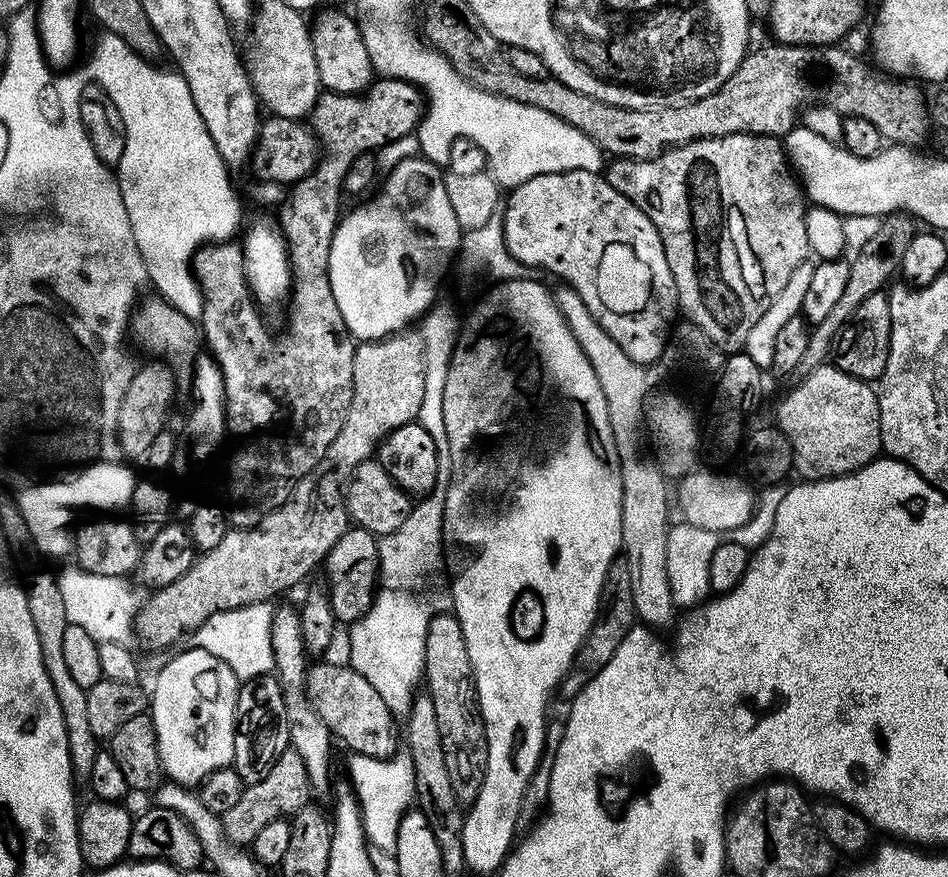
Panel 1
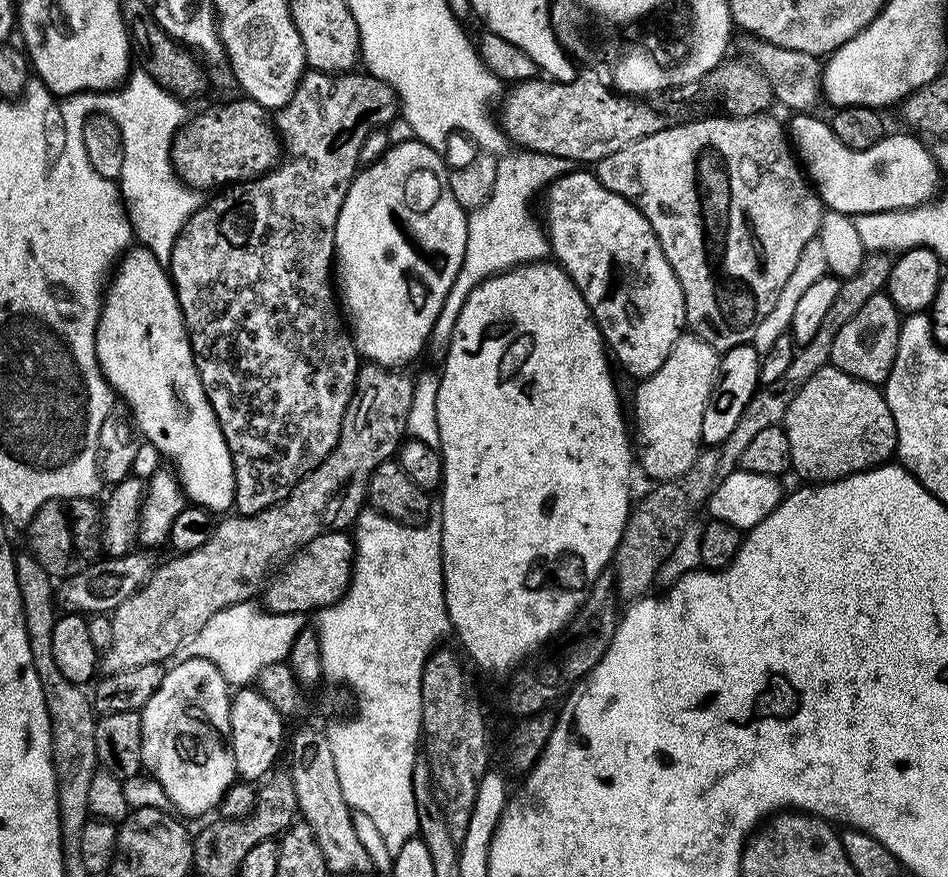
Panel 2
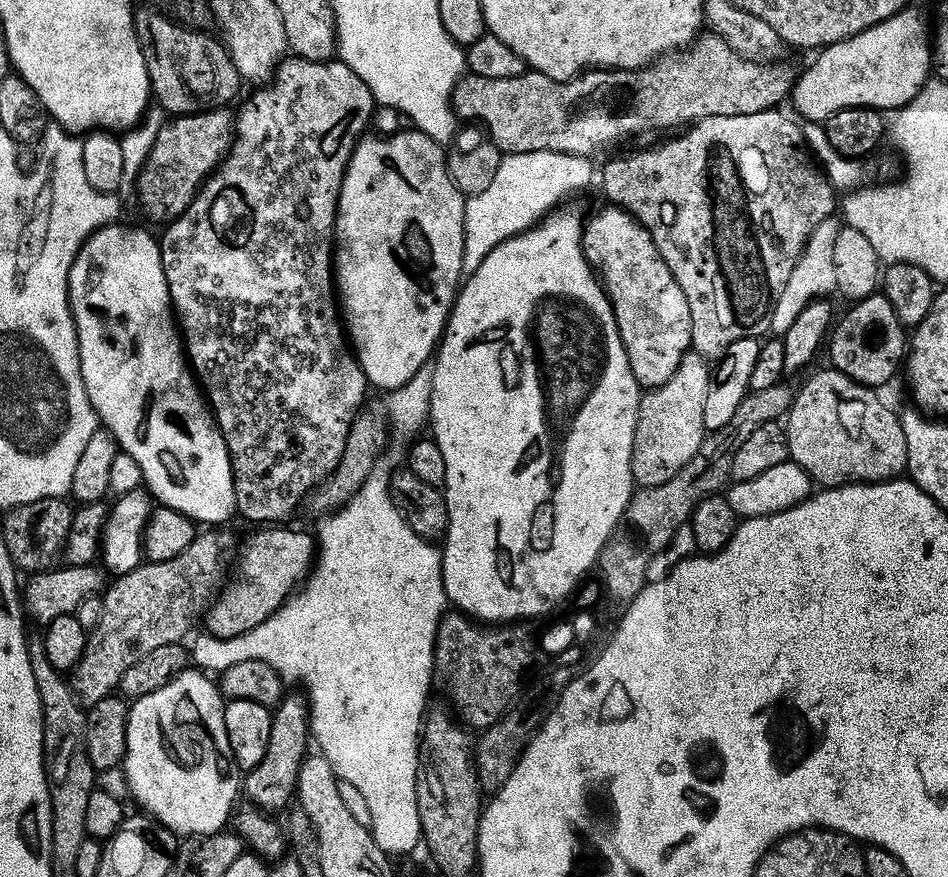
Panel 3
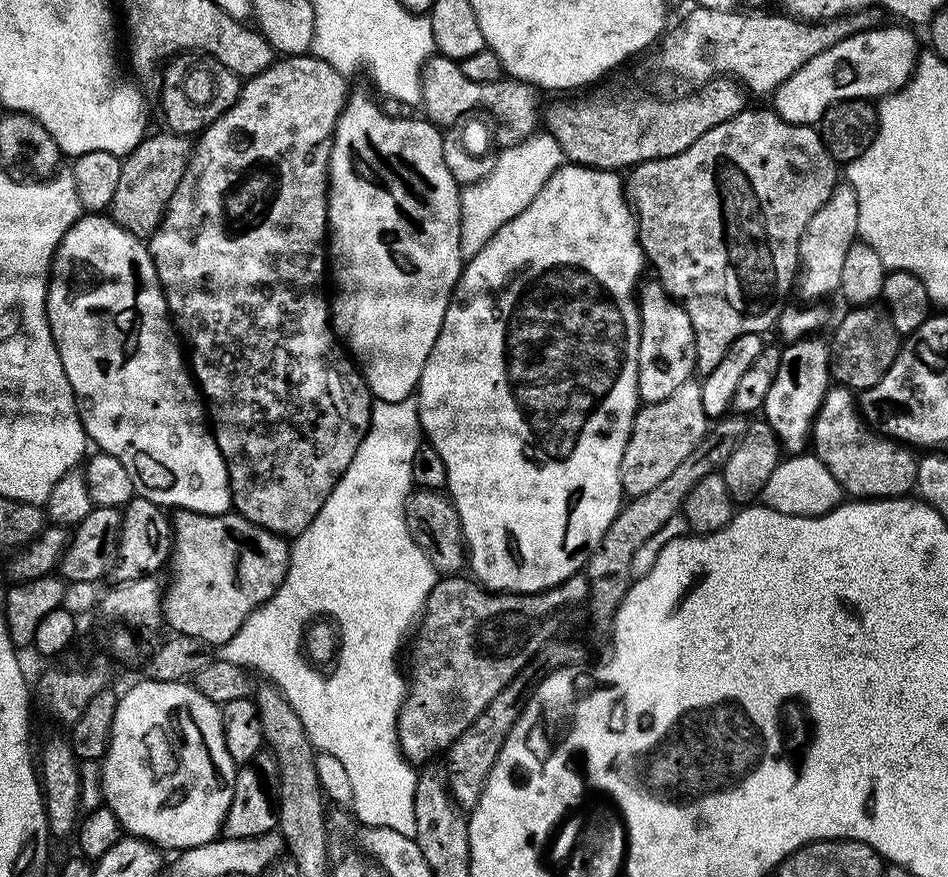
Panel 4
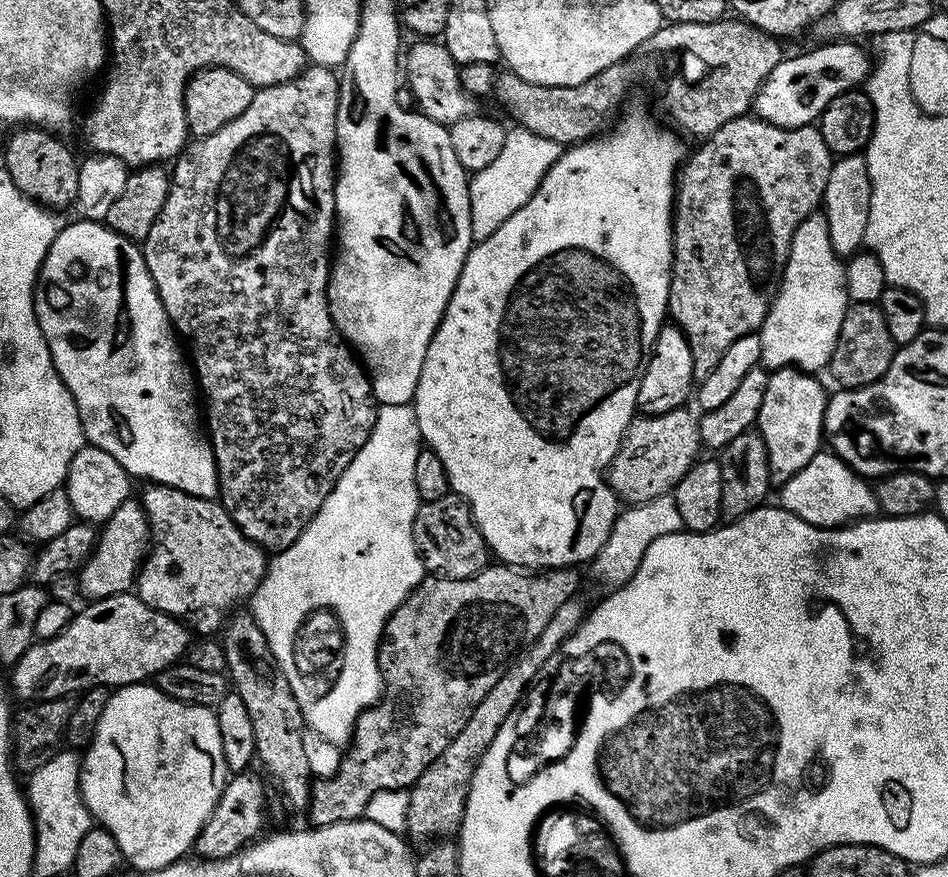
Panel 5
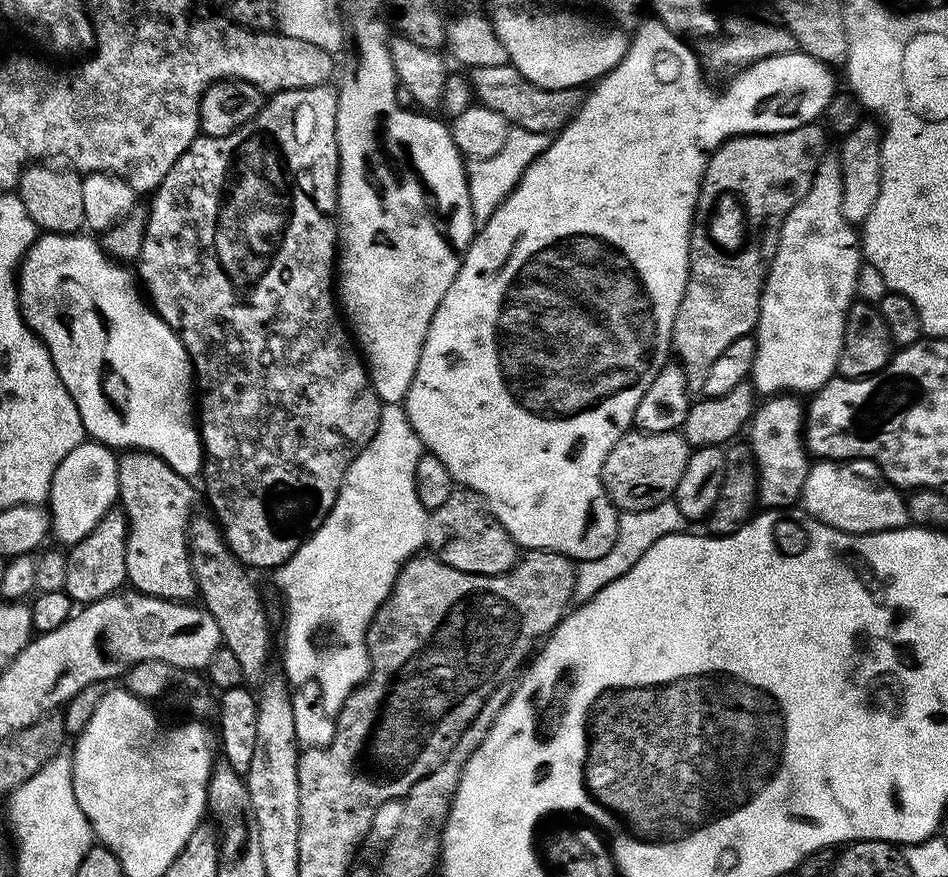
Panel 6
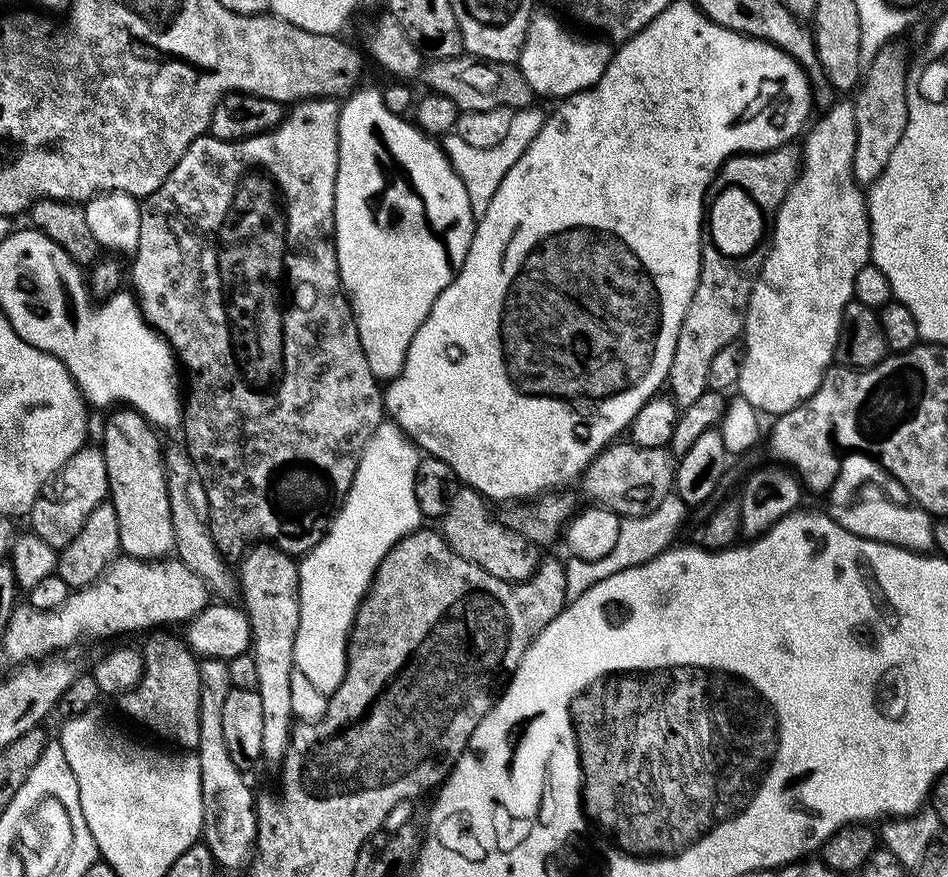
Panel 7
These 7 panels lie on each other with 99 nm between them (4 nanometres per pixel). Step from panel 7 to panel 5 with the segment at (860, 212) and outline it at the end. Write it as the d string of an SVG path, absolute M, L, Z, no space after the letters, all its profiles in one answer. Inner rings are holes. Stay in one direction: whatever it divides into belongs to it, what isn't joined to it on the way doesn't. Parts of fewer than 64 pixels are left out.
M823 214L808 216L800 223L798 230L794 230L780 287L772 297L772 305L768 308L764 325L758 333L762 342L760 364L763 367L769 370L794 367L813 374L819 373L819 368L827 369L834 346L838 342L838 330L842 330L842 318L850 303L844 265L845 261L836 253L830 242L830 230L826 226L826 218Z

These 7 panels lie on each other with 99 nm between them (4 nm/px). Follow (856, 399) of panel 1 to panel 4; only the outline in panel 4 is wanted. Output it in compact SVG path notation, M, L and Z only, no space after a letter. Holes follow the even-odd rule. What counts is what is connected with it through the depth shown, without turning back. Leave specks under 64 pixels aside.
M843 386L829 387L826 398L820 403L820 413L812 421L810 444L815 456L834 474L841 489L847 495L849 492L849 497L870 500L911 497L918 488L918 460L913 449L883 434L877 434L865 423L855 407L844 412L844 404L851 400L853 403L854 396L849 389Z

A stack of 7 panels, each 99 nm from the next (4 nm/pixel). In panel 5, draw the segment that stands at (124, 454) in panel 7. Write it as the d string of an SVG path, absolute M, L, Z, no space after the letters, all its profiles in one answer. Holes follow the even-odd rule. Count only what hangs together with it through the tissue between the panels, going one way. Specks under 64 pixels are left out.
M149 483L145 488L142 503L148 515L150 547L140 565L135 591L142 602L176 617L193 633L219 633L231 608L239 600L247 601L262 582L265 549L248 540L215 499L207 500L165 484Z

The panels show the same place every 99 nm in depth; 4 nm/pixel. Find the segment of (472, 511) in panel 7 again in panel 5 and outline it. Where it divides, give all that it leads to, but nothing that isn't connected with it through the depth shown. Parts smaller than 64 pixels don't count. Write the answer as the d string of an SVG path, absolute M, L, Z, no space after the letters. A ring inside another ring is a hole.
M455 494L443 496L434 502L421 503L416 511L412 533L420 559L424 562L425 573L438 578L461 580L477 576L489 567L488 544L472 520L471 508Z

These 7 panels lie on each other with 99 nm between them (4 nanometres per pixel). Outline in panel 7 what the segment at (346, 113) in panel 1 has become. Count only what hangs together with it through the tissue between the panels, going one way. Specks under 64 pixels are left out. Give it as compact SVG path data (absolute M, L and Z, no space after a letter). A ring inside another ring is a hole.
M321 98L318 100L301 100L293 103L287 109L286 115L280 121L279 128L271 128L269 132L263 132L257 136L251 136L245 140L220 140L217 136L205 134L199 136L192 145L182 154L182 158L170 170L166 182L154 190L154 194L143 197L140 205L142 214L142 231L138 234L138 250L130 260L130 284L134 289L134 295L139 303L145 320L156 329L172 351L175 352L177 361L188 371L186 376L186 403L182 408L182 437L183 443L188 450L188 457L194 462L198 474L204 483L206 498L208 499L208 525L210 534L214 538L214 546L222 554L222 558L229 562L236 562L243 557L253 542L271 542L281 548L293 558L303 557L327 534L332 519L340 511L340 505L348 496L350 486L354 482L356 467L360 461L360 455L364 453L366 442L378 430L378 426L385 423L386 409L384 406L384 393L374 373L370 370L370 362L366 362L366 354L362 350L362 342L358 338L358 326L356 325L356 313L352 311L352 305L348 302L348 295L344 292L344 286L340 282L340 271L338 270L338 258L336 257L336 175L338 174L338 122L340 121L340 104L332 98Z

